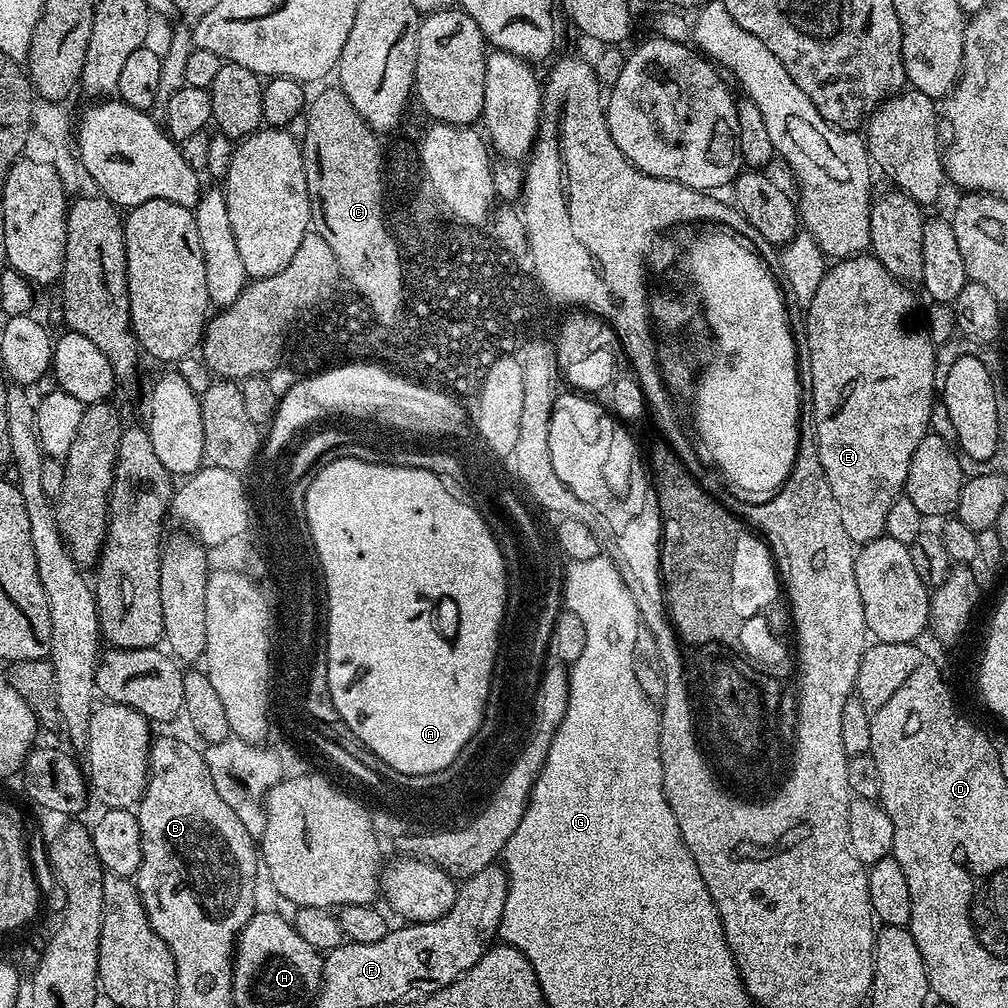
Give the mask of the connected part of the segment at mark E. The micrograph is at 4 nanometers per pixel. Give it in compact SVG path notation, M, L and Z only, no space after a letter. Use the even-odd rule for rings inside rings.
M871 254L846 256L835 261L836 264L825 271L818 290L814 290L812 299L807 301L808 317L804 320L804 340L808 343L808 376L812 379L812 420L816 430L816 453L822 462L822 470L826 474L826 482L832 491L834 502L838 506L838 514L842 518L842 530L851 538L853 545L863 546L885 535L886 514L890 514L890 506L897 496L904 492L904 483L910 479L914 461L920 451L922 438L929 435L928 423L932 420L932 399L938 396L938 372L936 376L937 349L923 327L916 325L912 311L916 308L916 300L912 297L913 289L903 284L882 262L878 262Z

